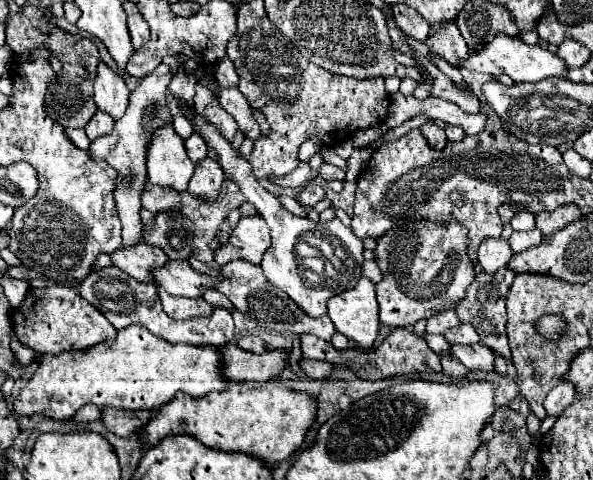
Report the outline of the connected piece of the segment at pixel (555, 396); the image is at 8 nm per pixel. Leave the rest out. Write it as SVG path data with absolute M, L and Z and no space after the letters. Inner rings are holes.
M562 378L562 380L558 380L558 386L554 386L554 390L548 392L548 396L544 400L544 408L548 414L560 416L562 410L572 404L572 400L574 400L574 386L570 386L570 382L566 382L566 378Z

